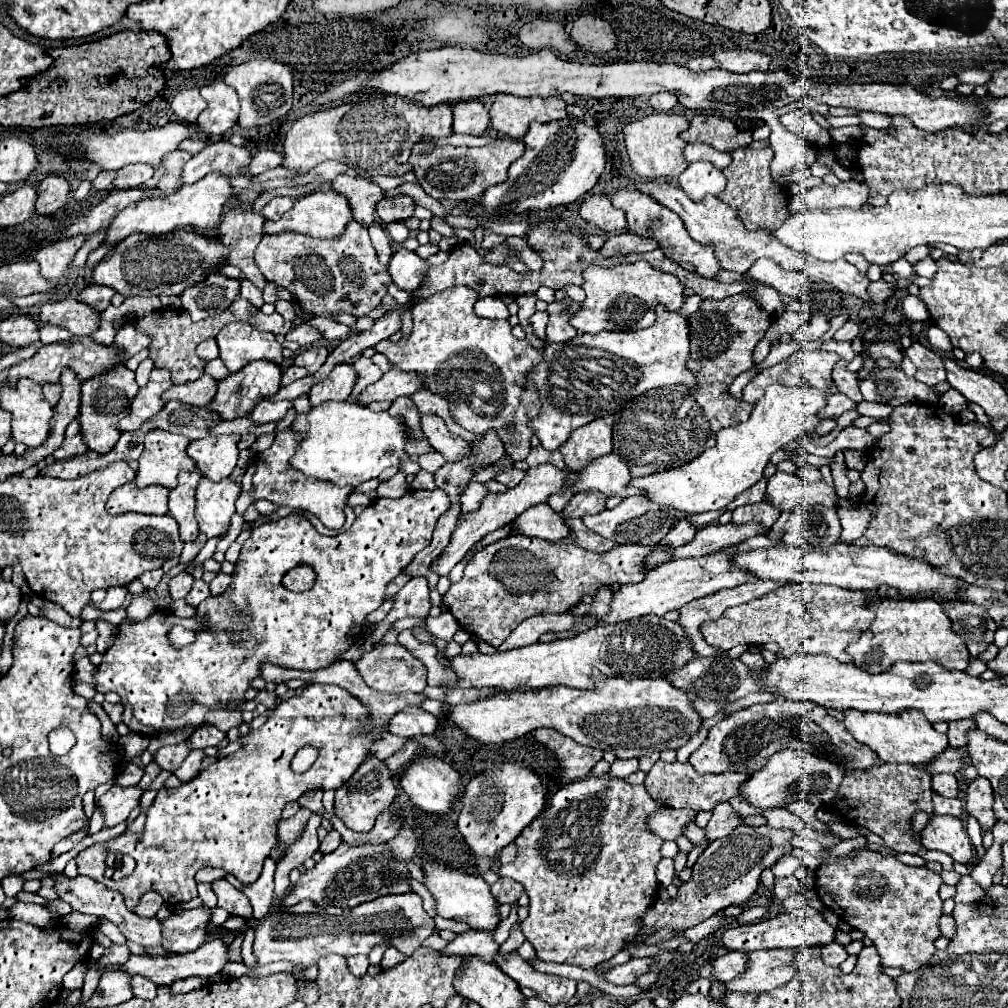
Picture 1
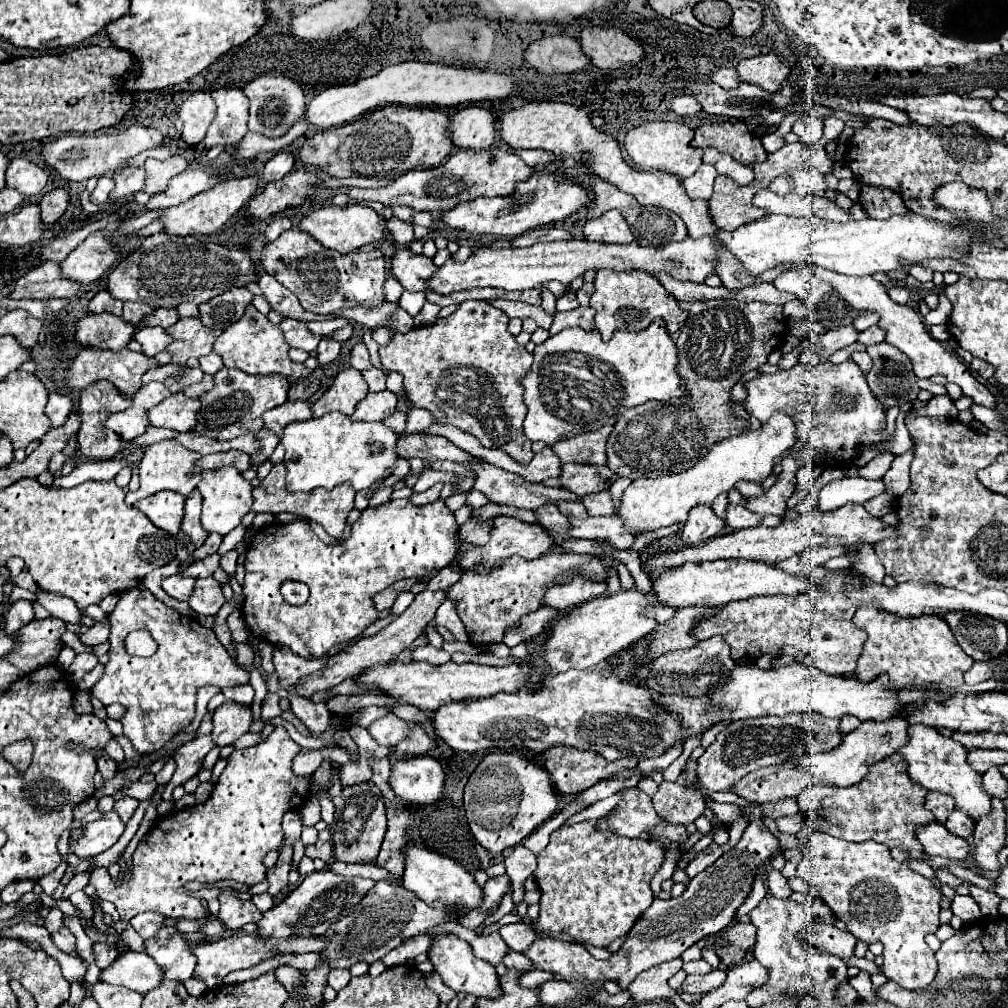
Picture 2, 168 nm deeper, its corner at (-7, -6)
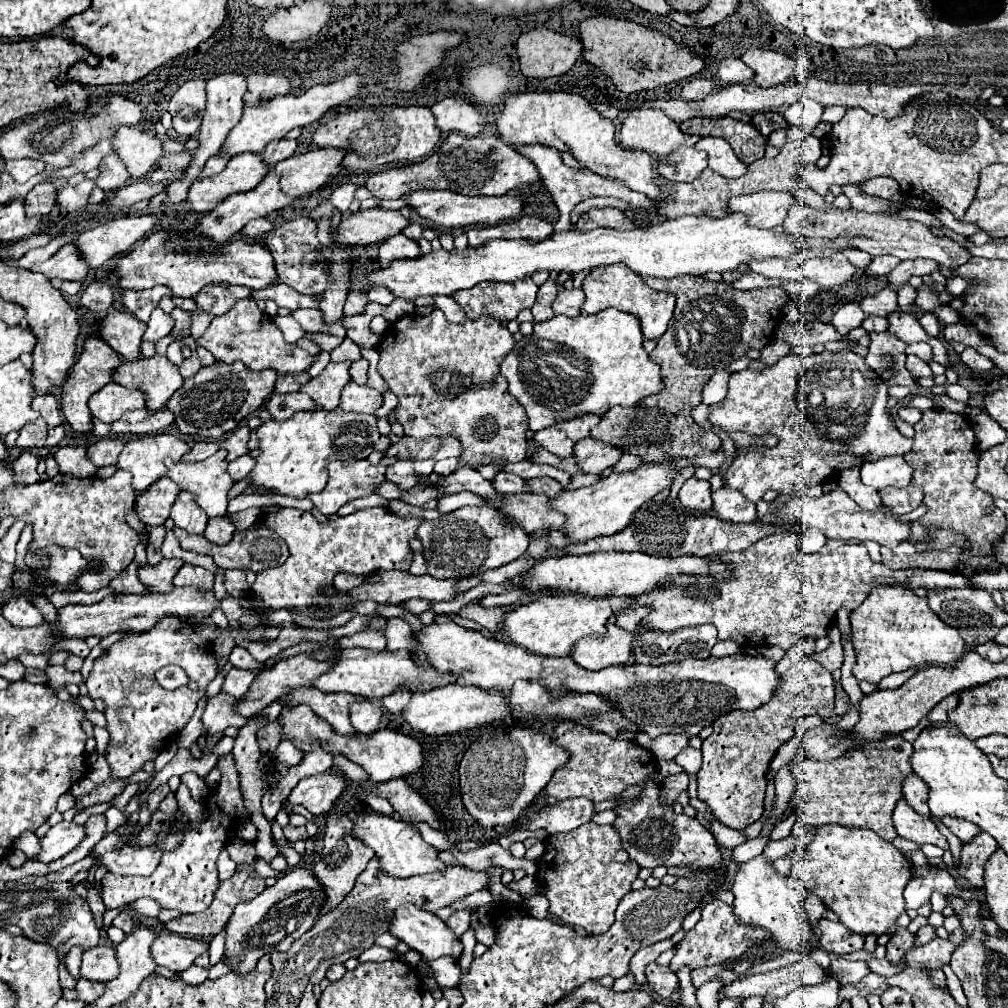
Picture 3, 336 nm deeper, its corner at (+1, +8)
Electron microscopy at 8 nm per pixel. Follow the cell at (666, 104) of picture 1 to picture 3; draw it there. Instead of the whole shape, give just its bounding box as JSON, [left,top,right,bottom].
[681,79,715,101]

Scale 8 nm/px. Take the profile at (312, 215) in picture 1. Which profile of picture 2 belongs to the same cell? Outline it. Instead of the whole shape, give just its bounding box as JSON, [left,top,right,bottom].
[299,205,385,255]

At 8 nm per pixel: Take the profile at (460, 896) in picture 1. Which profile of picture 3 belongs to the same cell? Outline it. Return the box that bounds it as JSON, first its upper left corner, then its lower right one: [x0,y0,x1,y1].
[355,813,447,877]

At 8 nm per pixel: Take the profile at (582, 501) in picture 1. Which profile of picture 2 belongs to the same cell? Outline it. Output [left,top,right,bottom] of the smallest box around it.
[557,501,587,517]

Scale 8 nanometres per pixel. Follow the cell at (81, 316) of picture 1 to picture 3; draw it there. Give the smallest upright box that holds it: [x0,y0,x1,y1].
[99,311,145,361]

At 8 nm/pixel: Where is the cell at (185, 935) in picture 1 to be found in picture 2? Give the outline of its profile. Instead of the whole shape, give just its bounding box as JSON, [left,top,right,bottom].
[145,927,195,983]

